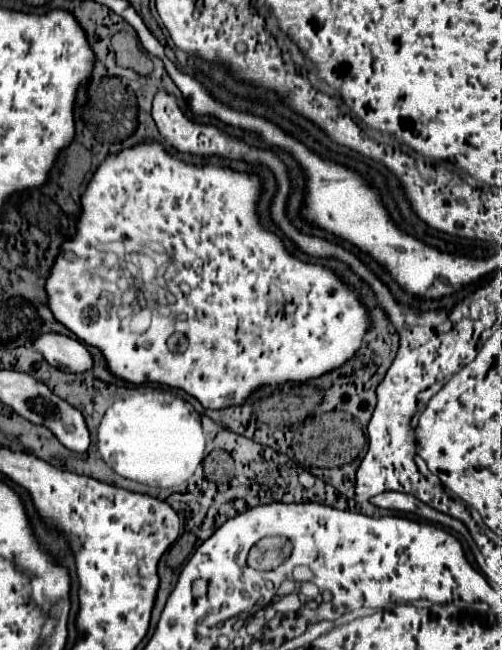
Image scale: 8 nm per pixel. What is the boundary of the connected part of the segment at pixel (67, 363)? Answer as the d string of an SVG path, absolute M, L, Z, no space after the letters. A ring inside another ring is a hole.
M40 333L40 337L32 339L32 345L52 367L60 371L84 373L92 365L92 357L86 345L72 337L58 333Z

